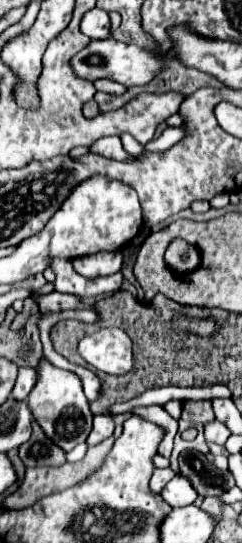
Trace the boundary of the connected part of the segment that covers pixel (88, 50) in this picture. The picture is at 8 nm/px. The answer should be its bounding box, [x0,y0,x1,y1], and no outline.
[69,39,161,87]

